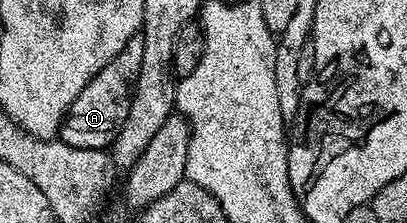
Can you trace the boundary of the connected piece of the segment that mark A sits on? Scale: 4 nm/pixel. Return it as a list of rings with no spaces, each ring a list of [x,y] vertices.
[[[140,35],[127,39],[123,51],[89,80],[87,87],[71,103],[69,114],[61,124],[60,140],[80,149],[108,150],[119,135],[127,115],[131,111],[133,88],[139,79],[139,67],[143,67],[143,39]]]

